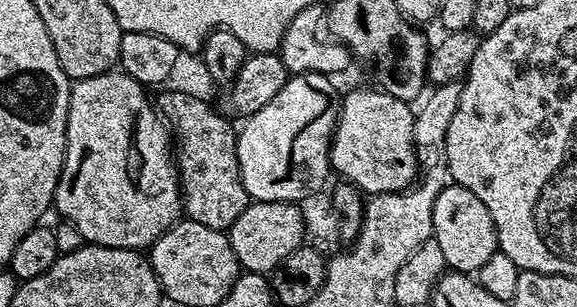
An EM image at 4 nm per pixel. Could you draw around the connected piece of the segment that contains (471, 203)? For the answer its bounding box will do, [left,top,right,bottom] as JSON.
[431,184,499,272]

